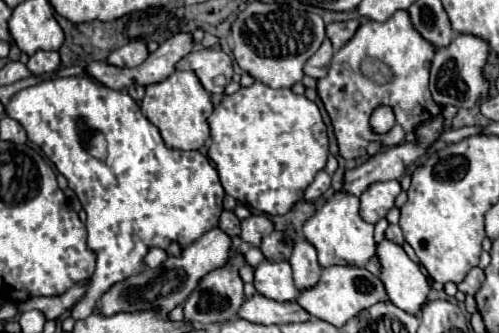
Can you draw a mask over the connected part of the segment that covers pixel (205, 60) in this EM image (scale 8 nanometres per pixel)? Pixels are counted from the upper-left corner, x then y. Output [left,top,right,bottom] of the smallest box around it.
[177,48,233,94]

